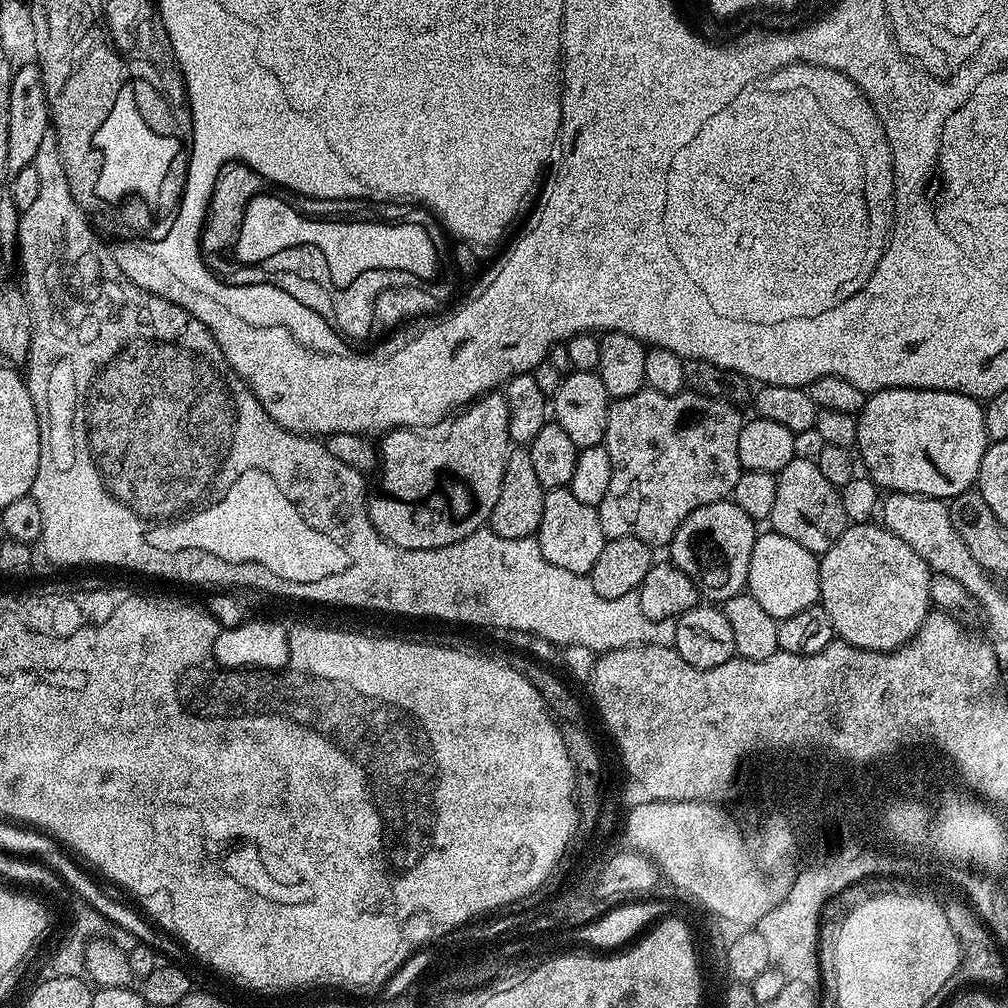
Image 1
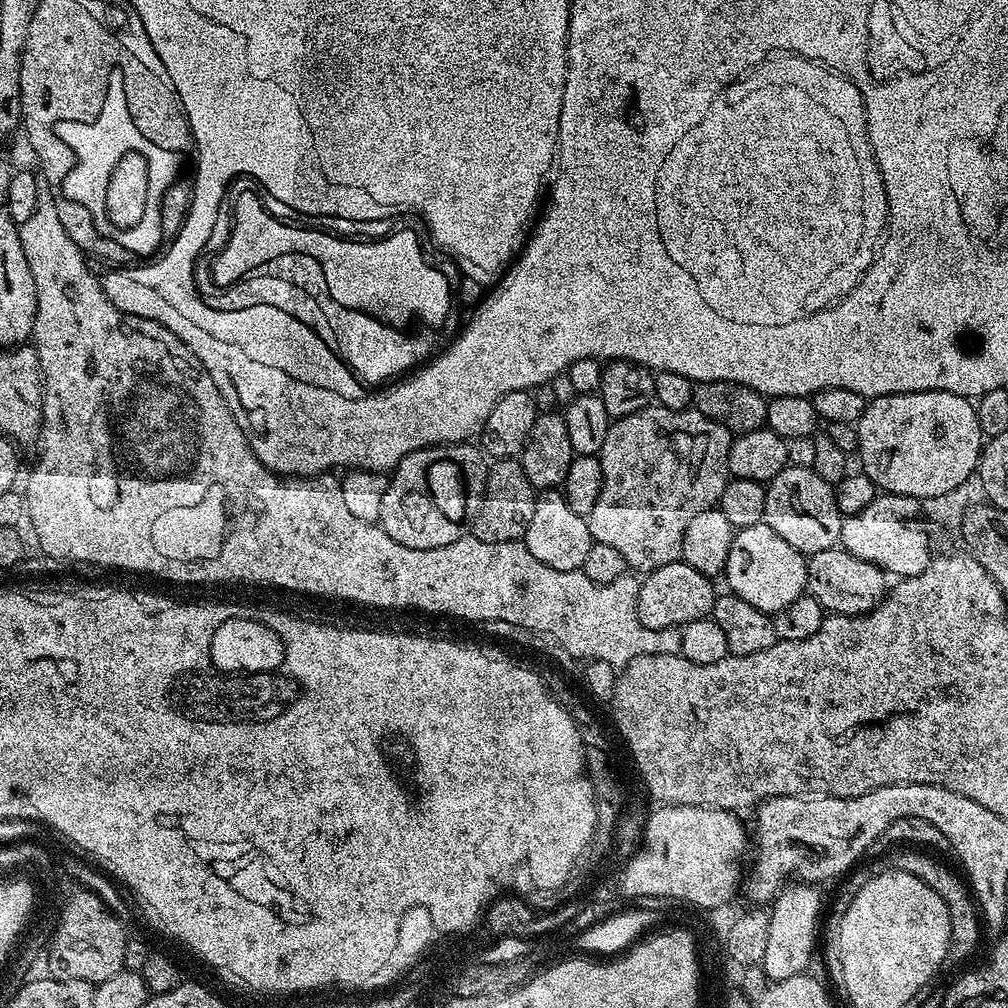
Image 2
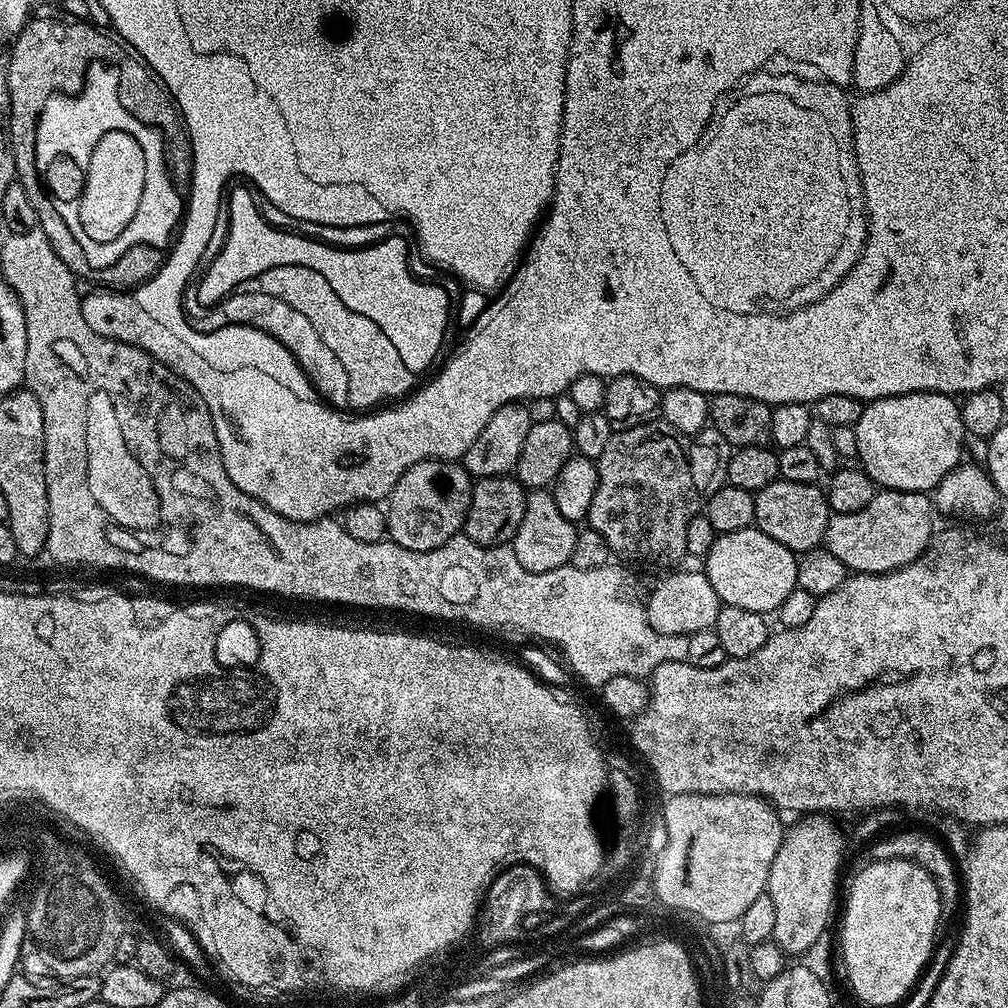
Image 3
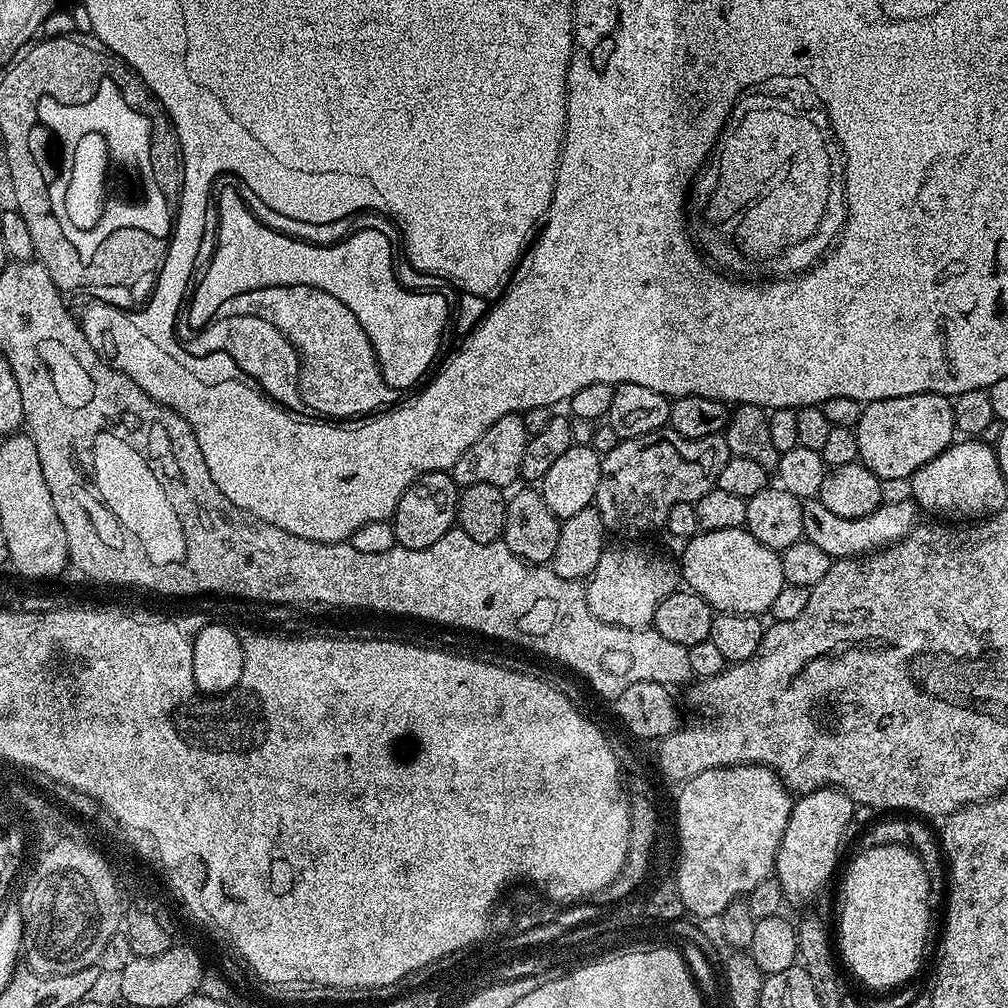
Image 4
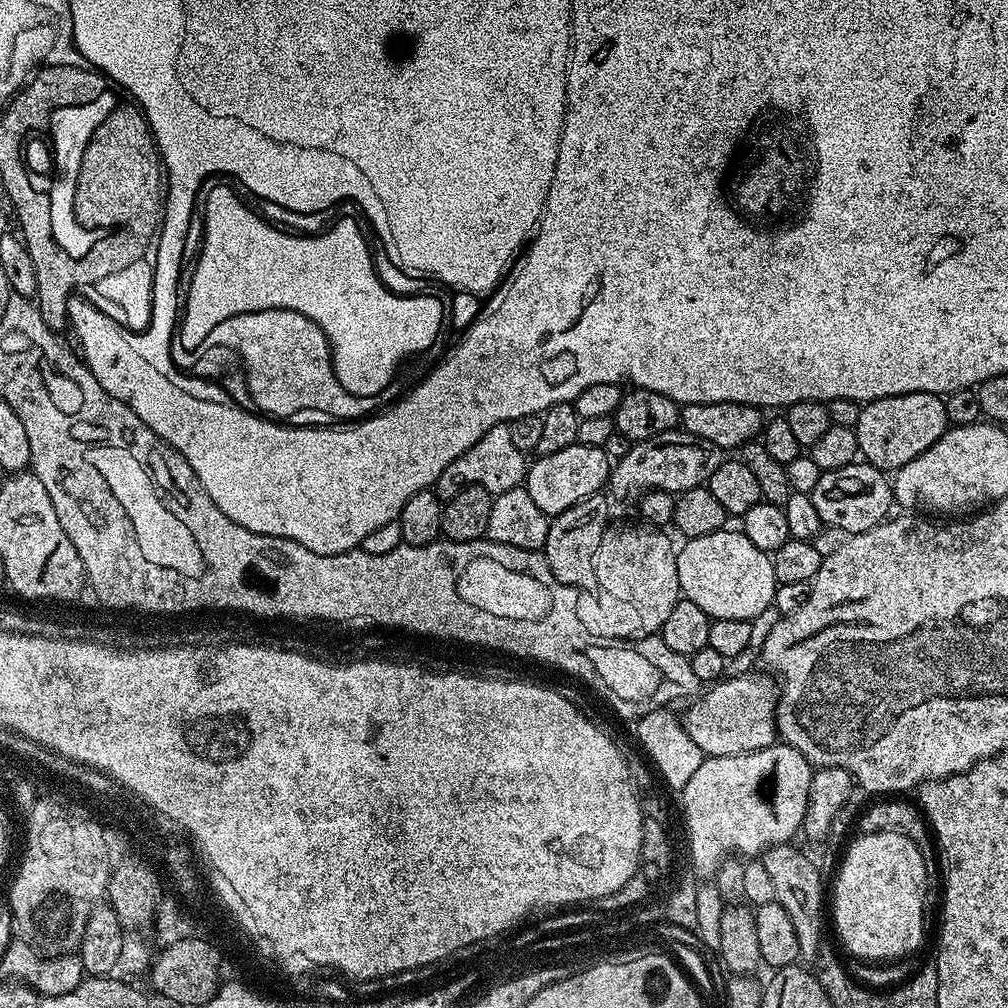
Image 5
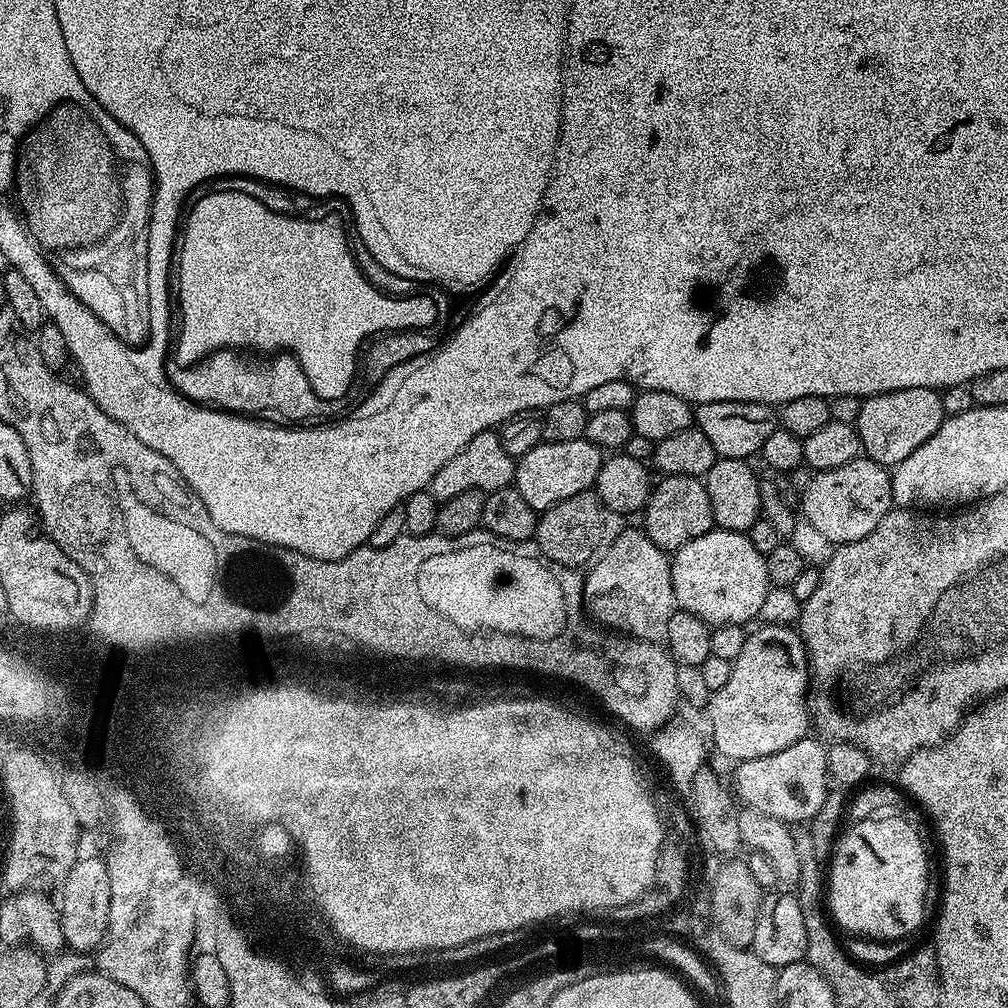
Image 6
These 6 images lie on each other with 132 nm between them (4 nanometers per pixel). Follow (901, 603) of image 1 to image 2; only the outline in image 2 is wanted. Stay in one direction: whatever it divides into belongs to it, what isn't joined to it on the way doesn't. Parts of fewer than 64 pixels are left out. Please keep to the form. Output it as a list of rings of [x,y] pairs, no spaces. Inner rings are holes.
[[[841,546],[830,550],[818,550],[818,554],[807,557],[807,595],[824,607],[825,613],[838,616],[861,616],[875,608],[884,598],[886,573],[877,565],[862,561]]]

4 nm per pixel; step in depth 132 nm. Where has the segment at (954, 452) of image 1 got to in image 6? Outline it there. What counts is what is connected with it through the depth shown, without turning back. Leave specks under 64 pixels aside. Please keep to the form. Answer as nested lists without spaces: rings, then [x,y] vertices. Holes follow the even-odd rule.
[[[907,388],[867,397],[861,403],[854,427],[867,459],[885,466],[895,466],[910,458],[910,454],[914,454],[914,450],[918,450],[918,446],[922,446],[922,442],[926,442],[938,426],[942,426],[944,419],[942,398],[937,389]]]

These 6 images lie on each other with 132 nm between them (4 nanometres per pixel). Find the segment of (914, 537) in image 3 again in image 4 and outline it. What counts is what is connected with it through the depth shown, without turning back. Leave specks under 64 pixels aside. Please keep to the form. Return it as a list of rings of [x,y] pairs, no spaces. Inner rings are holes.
[[[818,498],[802,502],[803,539],[821,548],[833,558],[851,558],[853,556],[869,555],[888,547],[901,540],[906,532],[917,521],[918,515],[915,505],[906,500],[881,503],[874,511],[862,518],[840,518],[822,506]]]

